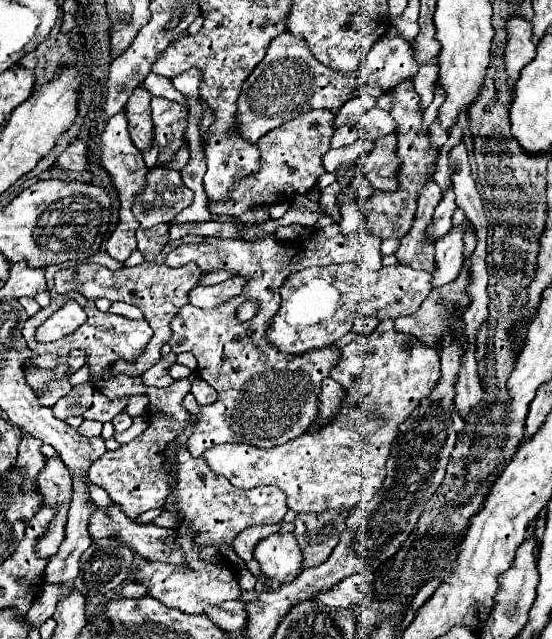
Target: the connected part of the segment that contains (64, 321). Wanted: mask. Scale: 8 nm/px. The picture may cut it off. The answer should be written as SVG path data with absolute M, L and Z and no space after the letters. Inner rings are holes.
M67 302L61 310L57 310L39 330L37 340L39 342L53 342L57 338L63 338L77 330L87 320L83 308L77 302Z

